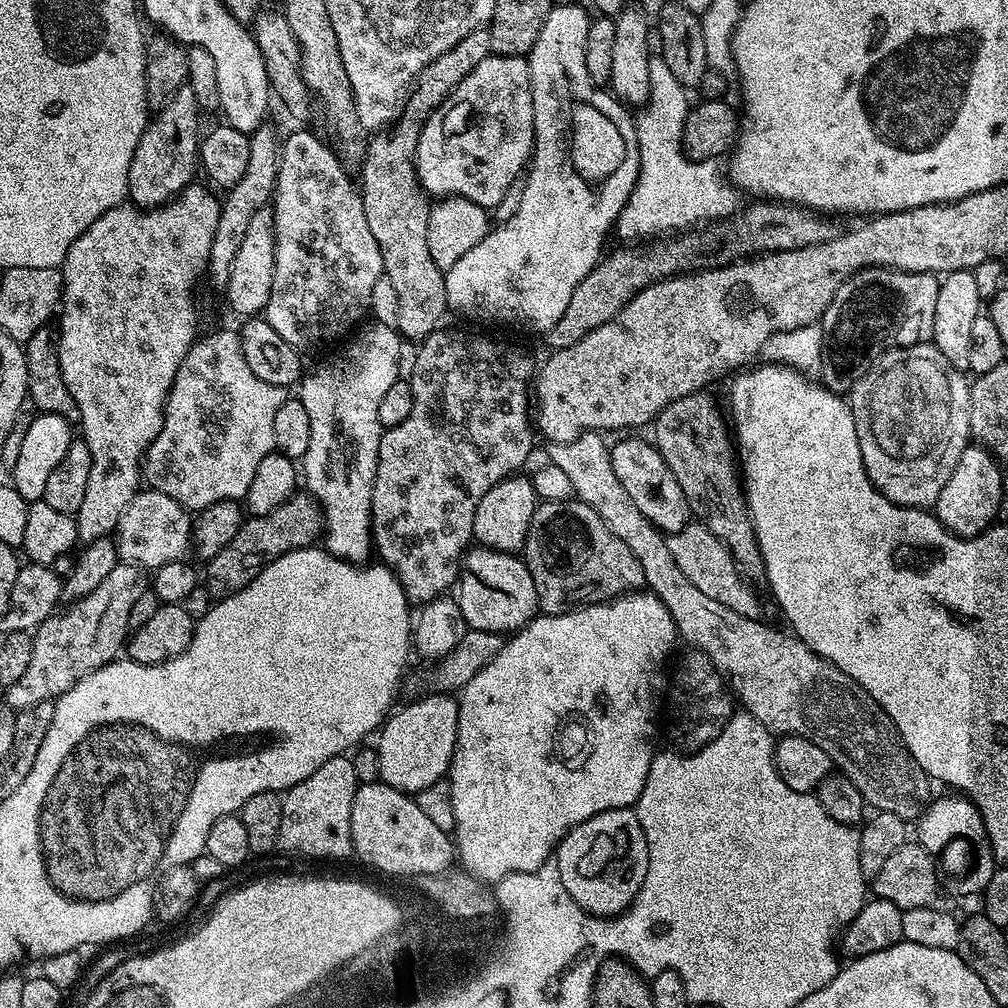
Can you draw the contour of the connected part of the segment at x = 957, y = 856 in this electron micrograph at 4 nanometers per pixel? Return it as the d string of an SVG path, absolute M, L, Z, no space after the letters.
M937 795L924 809L924 813L914 824L914 840L931 856L938 858L940 878L949 893L979 897L998 867L992 856L992 843L975 804L963 795L948 795L952 796Z

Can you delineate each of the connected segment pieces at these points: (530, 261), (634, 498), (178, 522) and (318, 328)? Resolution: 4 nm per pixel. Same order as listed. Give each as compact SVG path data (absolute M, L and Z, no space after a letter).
M560 4L557 8L556 5L549 7L546 22L542 22L542 30L538 30L538 38L526 57L530 66L530 90L534 98L534 146L532 147L530 167L526 172L528 175L526 190L523 191L518 212L505 224L496 224L488 231L486 238L482 238L482 242L478 242L478 246L474 246L466 254L462 254L462 258L458 258L458 262L454 262L454 266L450 266L444 272L446 302L449 309L453 313L456 311L460 316L469 316L472 320L521 320L522 323L537 328L541 334L547 334L562 318L563 311L569 305L575 287L590 274L596 264L600 263L602 259L600 247L603 246L608 232L610 236L613 231L617 218L622 214L622 206L626 206L626 202L634 190L640 169L636 121L633 113L621 101L617 100L615 95L609 94L603 87L593 84L590 74L586 71L586 34L588 33L590 15L588 16L589 9L585 8L579 8L576 4Z
M620 440L611 445L611 460L613 462L614 474L618 482L630 494L630 502L646 514L646 518L652 527L661 533L671 534L682 530L690 522L690 513L686 494L682 494L682 486L678 486L678 478L666 466L662 454L656 449L655 443L644 440Z
M141 490L122 510L114 533L116 555L121 561L139 566L144 570L154 570L166 566L166 562L185 559L192 547L192 521L189 509L184 508L170 494L151 490Z
M292 132L283 137L276 191L270 201L276 231L274 286L270 286L270 302L266 302L262 318L292 348L304 354L311 348L343 341L361 323L359 320L369 315L374 282L384 276L382 250L378 250L378 242L374 242L374 234L370 234L366 223L360 189L353 177L348 177L339 155L325 144L312 132Z

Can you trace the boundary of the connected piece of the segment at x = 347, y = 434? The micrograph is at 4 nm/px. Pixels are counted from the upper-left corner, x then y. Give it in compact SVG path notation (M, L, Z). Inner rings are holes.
M379 322L363 328L343 345L341 356L326 361L298 384L298 399L310 414L310 446L302 461L302 484L324 513L323 547L339 560L358 565L363 565L374 552L372 483L382 435L378 406L386 390L402 376L399 331Z

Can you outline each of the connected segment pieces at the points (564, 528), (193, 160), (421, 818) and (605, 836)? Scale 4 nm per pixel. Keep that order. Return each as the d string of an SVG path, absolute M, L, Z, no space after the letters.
M575 498L537 503L522 559L534 578L539 611L550 616L585 604L603 604L645 587L642 566L630 554L630 546L593 508Z
M188 86L179 88L167 102L155 113L154 118L149 119L144 127L142 138L134 150L134 158L130 158L130 174L128 175L127 199L135 207L141 210L160 208L168 201L175 198L183 188L193 183L195 172L198 172L198 157L200 154L200 141L202 139L202 127L200 128L200 116L202 109L195 100L194 92Z
M383 782L359 785L350 815L350 834L353 835L355 859L392 876L413 878L422 874L438 874L451 869L454 864L453 837L438 830L409 793L399 792Z
M611 808L569 830L554 859L573 905L592 916L611 918L629 908L646 878L648 843L632 808Z

